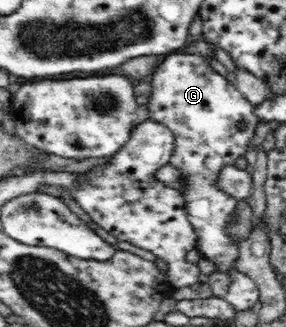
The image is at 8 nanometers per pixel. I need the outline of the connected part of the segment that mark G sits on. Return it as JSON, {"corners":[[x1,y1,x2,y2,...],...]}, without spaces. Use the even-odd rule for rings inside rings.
{"corners":[[198,54,166,56,152,72,149,83,151,95,146,103,148,120,165,124,175,136,175,150,169,163,183,176,180,192,184,197,186,218,197,236,194,250,204,259,213,262,214,272,230,275,230,284,224,298,235,310,248,310,258,302,259,288,235,266,239,258,239,242,227,234,227,220,239,200,218,189,218,178,222,168,233,165,245,156,251,143,255,142,260,123,255,106],[240,120,246,123,243,131,238,130]]}

